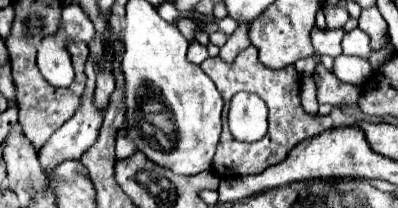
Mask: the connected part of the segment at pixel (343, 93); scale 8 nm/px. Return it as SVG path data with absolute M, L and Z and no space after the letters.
M316 64L312 70L312 80L316 84L316 98L318 104L330 104L336 106L342 102L358 102L358 86L356 84L344 84L336 78L332 78L330 70L326 70L322 64Z

